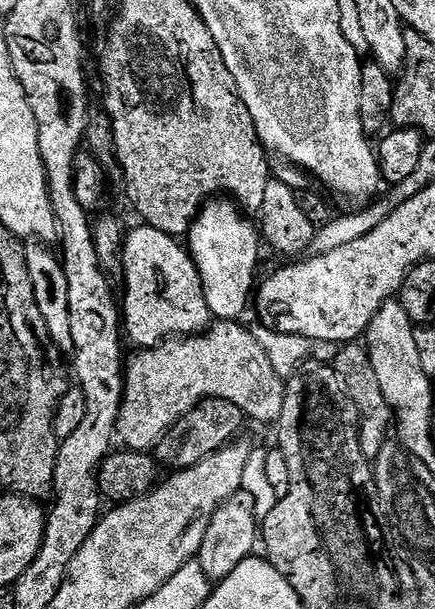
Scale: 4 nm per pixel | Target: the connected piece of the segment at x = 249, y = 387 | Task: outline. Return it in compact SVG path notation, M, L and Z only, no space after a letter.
M216 320L201 333L170 338L157 346L137 349L136 355L127 359L124 368L124 399L120 404L116 438L124 441L123 445L131 451L155 451L164 433L204 398L221 398L238 404L245 419L279 423L285 379L274 372L270 356L266 356L259 337L240 325L244 324L236 320Z

